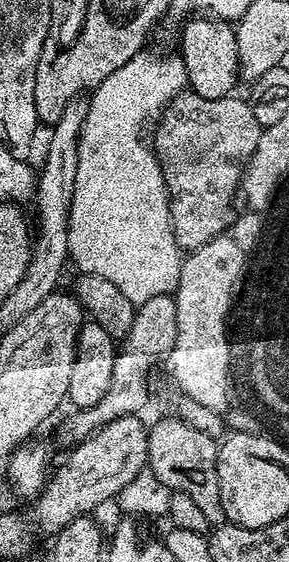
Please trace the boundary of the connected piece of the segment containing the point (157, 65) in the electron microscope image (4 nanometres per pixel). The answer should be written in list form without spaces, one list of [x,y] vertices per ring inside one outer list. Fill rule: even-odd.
[[[145,49],[137,53],[122,69],[114,69],[106,81],[102,81],[91,92],[88,99],[88,112],[86,121],[80,130],[80,144],[78,145],[78,173],[74,180],[74,201],[70,205],[70,221],[68,222],[68,254],[73,264],[77,263],[79,269],[86,275],[97,275],[106,277],[114,285],[118,285],[118,290],[124,294],[133,305],[139,305],[150,301],[150,297],[159,295],[172,295],[176,286],[180,283],[180,264],[182,262],[182,249],[176,244],[176,238],[172,232],[172,219],[170,218],[170,205],[168,204],[168,190],[162,177],[160,162],[156,160],[156,152],[152,149],[152,144],[146,138],[146,132],[150,125],[155,124],[160,116],[164,114],[165,107],[174,96],[188,87],[186,77],[186,65],[180,60],[179,54],[159,55],[156,51]]]

